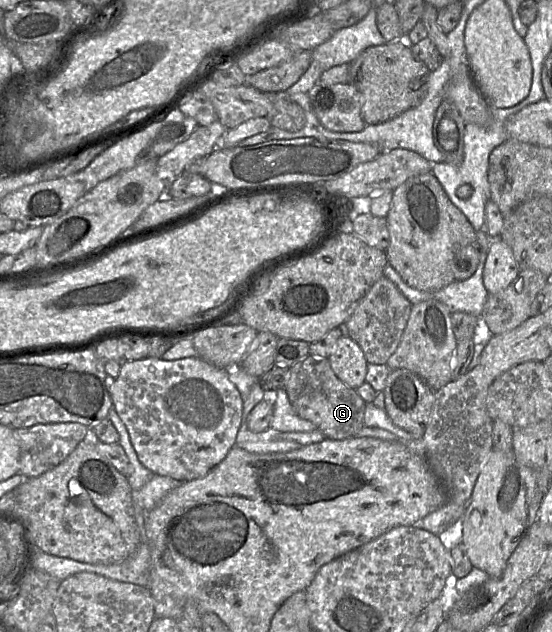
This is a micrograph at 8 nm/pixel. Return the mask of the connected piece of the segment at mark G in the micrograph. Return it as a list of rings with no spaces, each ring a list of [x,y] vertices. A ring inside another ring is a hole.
[[[309,355],[291,367],[285,390],[295,413],[312,422],[326,439],[343,440],[356,437],[364,427],[366,403],[355,389],[344,384],[335,375],[328,358]]]

